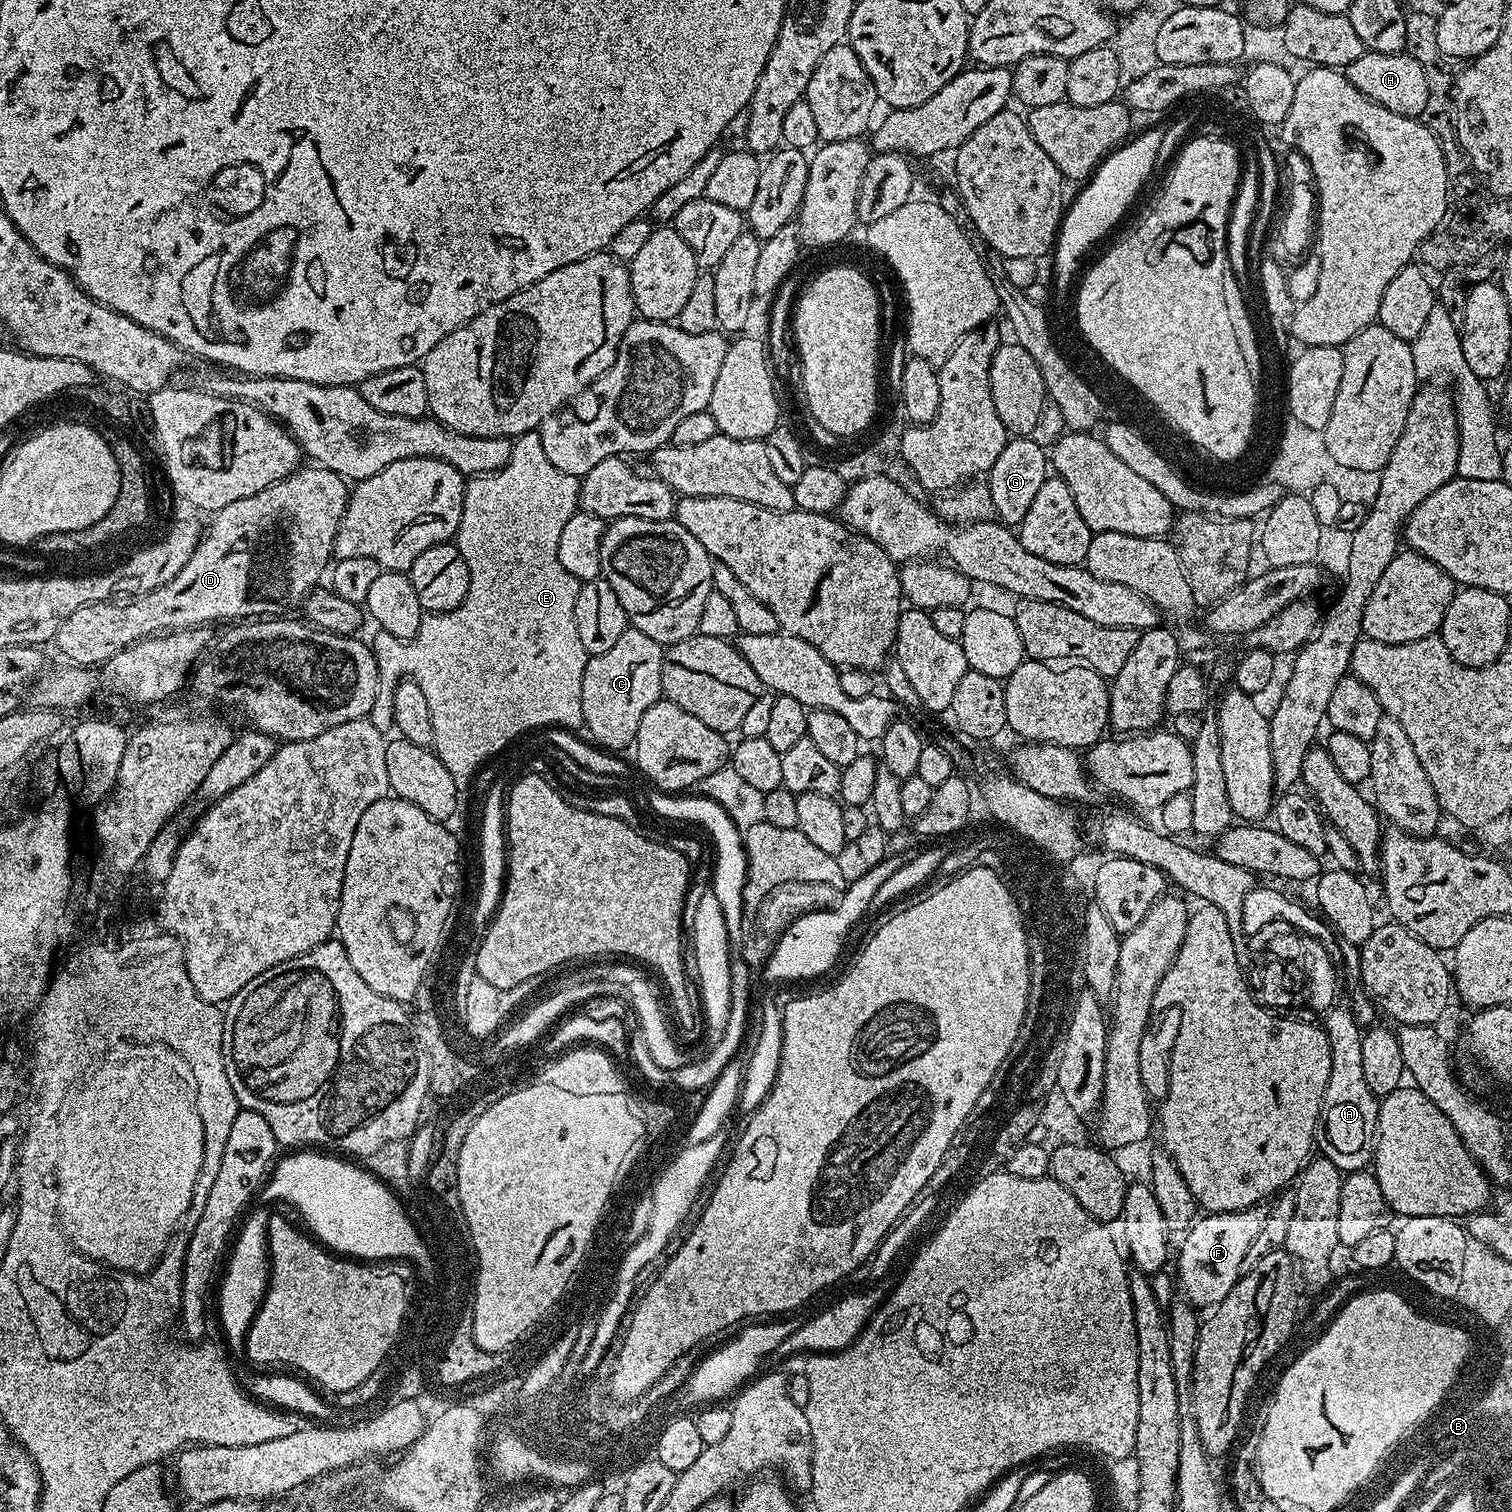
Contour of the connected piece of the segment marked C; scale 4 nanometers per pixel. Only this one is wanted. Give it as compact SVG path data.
M630 626L606 654L588 657L586 674L582 674L583 727L588 728L591 739L601 749L618 750L635 741L642 714L662 696L664 649L665 645L646 638L642 630Z

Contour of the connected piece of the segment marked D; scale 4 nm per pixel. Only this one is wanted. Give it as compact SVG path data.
M301 466L291 476L287 476L286 479L266 486L266 490L258 490L258 494L250 494L250 498L238 498L238 502L230 502L230 506L226 506L221 512L215 513L211 517L212 525L206 528L203 533L200 545L194 550L190 562L186 562L186 566L182 566L182 570L178 570L175 578L170 582L166 582L166 586L162 586L156 592L150 593L149 596L141 596L131 602L105 602L103 604L82 606L78 610L74 610L74 614L70 614L70 618L66 618L66 622L62 622L62 626L57 630L54 637L54 644L60 647L61 654L68 659L65 661L71 662L76 666L99 666L107 662L114 654L118 654L122 649L138 643L139 640L147 640L149 636L178 632L185 628L209 626L208 624L214 623L215 620L236 620L239 616L248 616L244 618L280 618L285 614L291 613L288 611L295 604L296 607L303 605L304 601L308 599L308 595L319 585L316 583L323 576L325 579L326 573L329 571L330 561L333 559L332 547L334 546L334 538L338 534L338 526L346 514L346 506L350 495L349 485L343 476L340 476L337 472L332 472L328 468L308 467L312 468Z

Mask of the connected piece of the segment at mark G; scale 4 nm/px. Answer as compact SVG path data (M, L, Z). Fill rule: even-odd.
M1018 436L1009 439L1007 446L998 454L994 466L986 473L986 487L991 511L996 511L995 519L1005 526L1018 526L1026 518L1026 510L1034 503L1038 490L1042 490L1042 482L1050 478L1050 456L1042 445L1032 436Z

